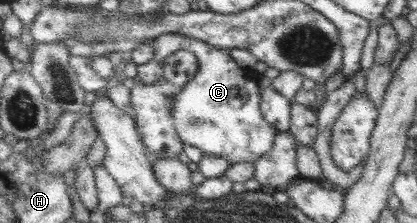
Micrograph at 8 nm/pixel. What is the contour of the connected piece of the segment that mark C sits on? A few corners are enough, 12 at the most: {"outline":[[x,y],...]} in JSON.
{"outline":[[162,34],[133,67],[146,85],[188,50],[197,72],[173,97],[182,143],[232,164],[271,150],[260,85],[222,49]]}

